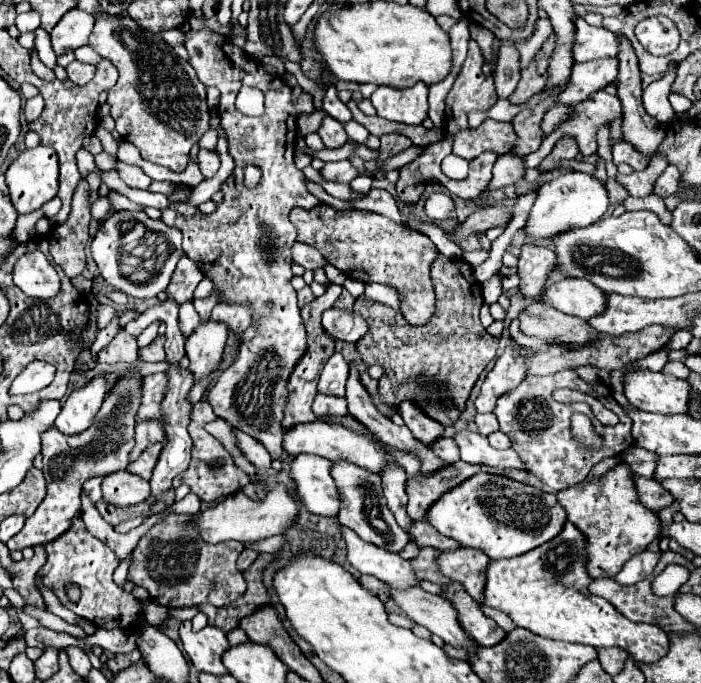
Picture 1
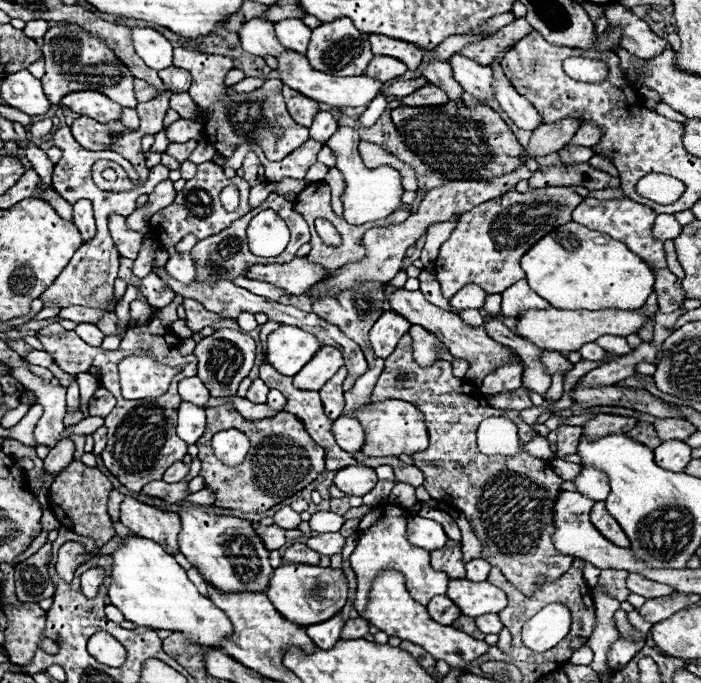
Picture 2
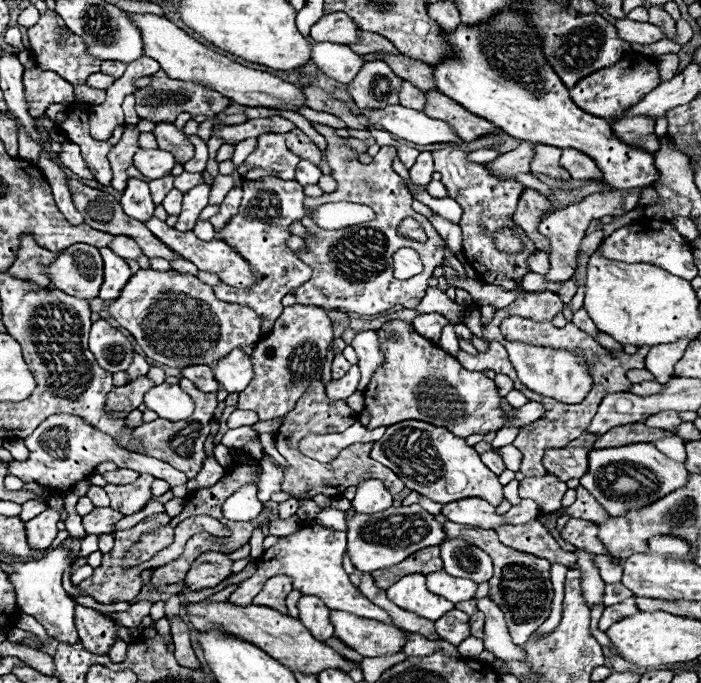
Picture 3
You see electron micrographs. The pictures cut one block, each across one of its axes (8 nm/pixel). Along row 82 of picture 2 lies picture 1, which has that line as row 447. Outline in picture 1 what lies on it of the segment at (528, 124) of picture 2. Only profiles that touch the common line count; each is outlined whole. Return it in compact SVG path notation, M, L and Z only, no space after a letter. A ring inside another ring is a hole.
M494 432L494 434L490 434L490 436L488 436L488 442L490 442L494 448L498 448L498 450L510 448L510 438L508 438L504 432Z

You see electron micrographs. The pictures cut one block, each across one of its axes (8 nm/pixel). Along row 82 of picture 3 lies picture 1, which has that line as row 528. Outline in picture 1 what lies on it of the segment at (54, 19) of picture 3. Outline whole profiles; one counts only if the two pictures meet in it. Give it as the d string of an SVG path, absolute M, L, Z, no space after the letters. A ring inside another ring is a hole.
M76 518L72 522L72 528L62 534L60 538L56 538L54 542L46 544L46 552L48 552L48 560L46 564L40 568L38 578L50 588L54 590L54 594L60 598L60 602L72 610L76 616L90 620L96 628L102 630L114 630L120 628L124 632L136 632L136 626L142 626L142 622L146 622L142 608L138 606L136 598L132 594L126 594L114 580L112 574L118 568L120 560L116 558L116 554L98 538L94 538L86 528L82 518ZM74 584L82 590L82 598L78 602L70 602L68 594L66 594L66 586Z

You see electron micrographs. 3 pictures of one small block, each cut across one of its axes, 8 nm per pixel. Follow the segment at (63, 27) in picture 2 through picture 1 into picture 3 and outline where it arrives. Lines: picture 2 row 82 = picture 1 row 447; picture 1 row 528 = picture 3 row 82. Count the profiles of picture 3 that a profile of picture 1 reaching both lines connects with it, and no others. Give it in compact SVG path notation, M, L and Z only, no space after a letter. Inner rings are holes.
M40 68L24 70L22 86L26 96L26 110L32 118L42 116L50 104L74 102L72 84L66 84L66 80L62 80L54 72L46 72Z

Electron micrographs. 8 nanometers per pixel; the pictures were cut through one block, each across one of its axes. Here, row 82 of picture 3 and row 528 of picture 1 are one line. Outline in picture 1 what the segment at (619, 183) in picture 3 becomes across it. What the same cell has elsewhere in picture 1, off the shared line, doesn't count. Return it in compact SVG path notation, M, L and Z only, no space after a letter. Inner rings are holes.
M476 474L458 488L446 492L430 510L426 520L444 536L454 538L464 548L478 548L490 560L526 554L560 534L566 512L554 494L514 482L504 476Z

